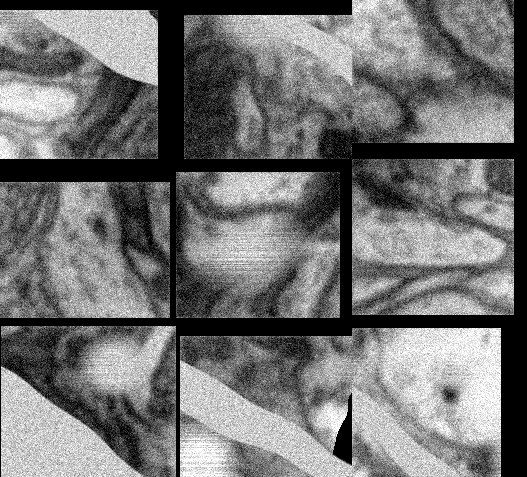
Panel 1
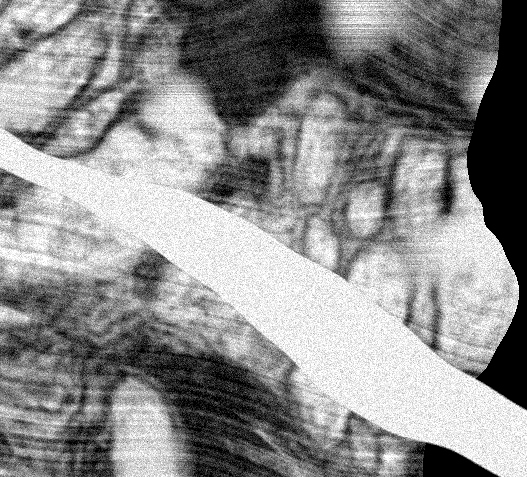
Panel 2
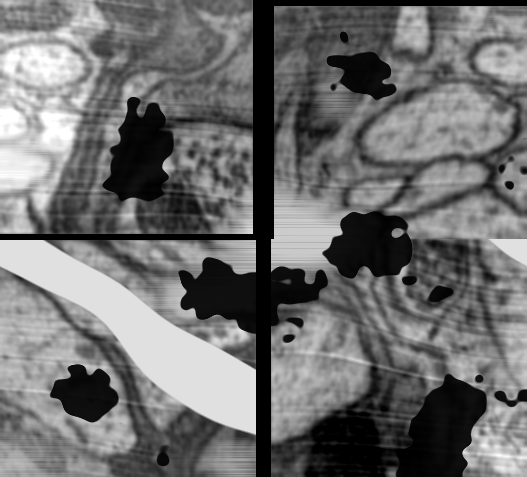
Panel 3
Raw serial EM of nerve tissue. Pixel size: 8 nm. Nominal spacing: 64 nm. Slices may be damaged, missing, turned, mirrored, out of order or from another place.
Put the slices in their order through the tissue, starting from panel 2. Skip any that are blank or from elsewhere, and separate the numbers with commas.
2, 3, 1

